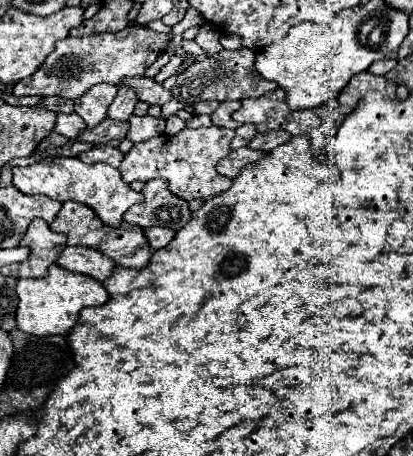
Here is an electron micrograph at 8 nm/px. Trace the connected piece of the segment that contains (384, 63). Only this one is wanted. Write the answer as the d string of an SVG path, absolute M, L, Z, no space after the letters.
M382 59L381 61L374 62L372 67L369 67L368 73L372 75L386 75L390 69L394 69L397 61L394 59Z

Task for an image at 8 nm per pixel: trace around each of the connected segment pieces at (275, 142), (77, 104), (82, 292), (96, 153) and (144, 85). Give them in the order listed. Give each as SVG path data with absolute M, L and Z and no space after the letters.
M278 129L278 131L270 131L270 133L258 133L258 135L250 141L248 147L258 149L258 151L264 151L264 153L270 153L274 147L278 147L278 145L290 141L290 139L292 139L290 133Z
M98 83L90 87L82 97L78 97L78 101L74 101L74 111L86 121L88 127L94 127L106 117L106 111L114 101L116 91L118 91L116 85Z
M50 265L46 277L18 279L16 295L20 299L18 309L16 309L16 325L20 331L32 333L36 337L68 335L68 331L78 321L80 309L102 305L108 299L108 293L102 287L102 283L94 281L88 275L66 271L60 265Z
M98 145L90 151L84 151L78 155L78 159L82 163L108 163L112 167L120 167L120 161L122 161L124 153L120 153L116 147L110 147L110 145Z
M126 77L126 81L120 81L118 85L126 85L132 87L138 95L140 101L148 103L148 105L164 105L170 99L170 91L166 91L160 83L156 83L154 79L148 77Z

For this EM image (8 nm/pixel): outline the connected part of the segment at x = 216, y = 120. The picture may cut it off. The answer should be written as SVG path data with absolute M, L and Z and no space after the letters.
M224 101L220 107L212 113L212 123L216 127L228 127L228 129L238 129L238 123L232 119L232 113L240 107L240 101Z

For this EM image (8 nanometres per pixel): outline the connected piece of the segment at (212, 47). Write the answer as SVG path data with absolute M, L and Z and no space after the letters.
M204 23L204 25L200 27L200 33L196 35L194 41L204 49L206 55L216 55L218 51L224 49L224 47L220 45L220 31L214 29L214 25L210 25L210 23Z

